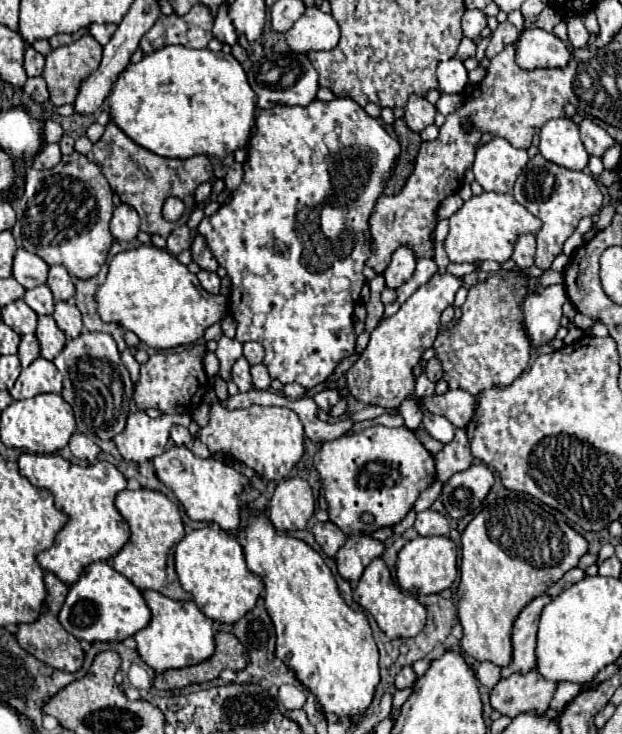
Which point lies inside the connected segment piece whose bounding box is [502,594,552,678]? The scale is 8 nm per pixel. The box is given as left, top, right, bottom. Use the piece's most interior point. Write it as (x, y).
(523, 660)

